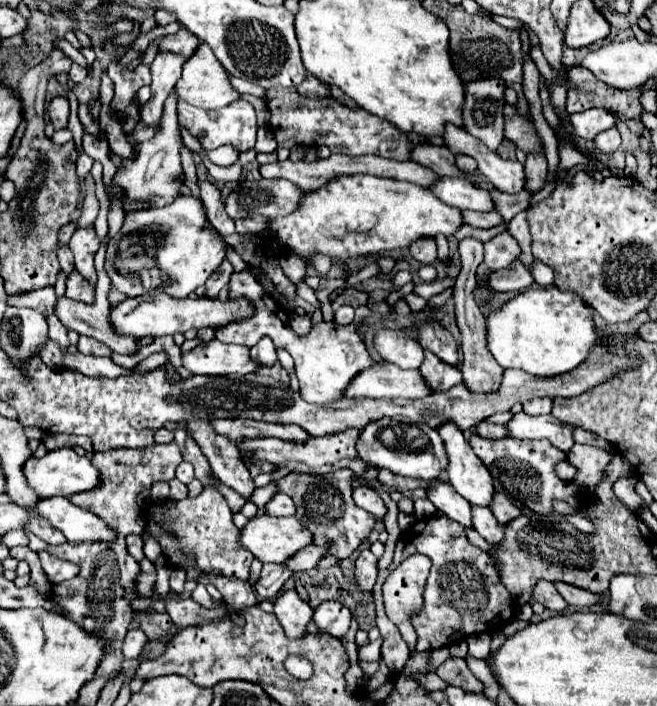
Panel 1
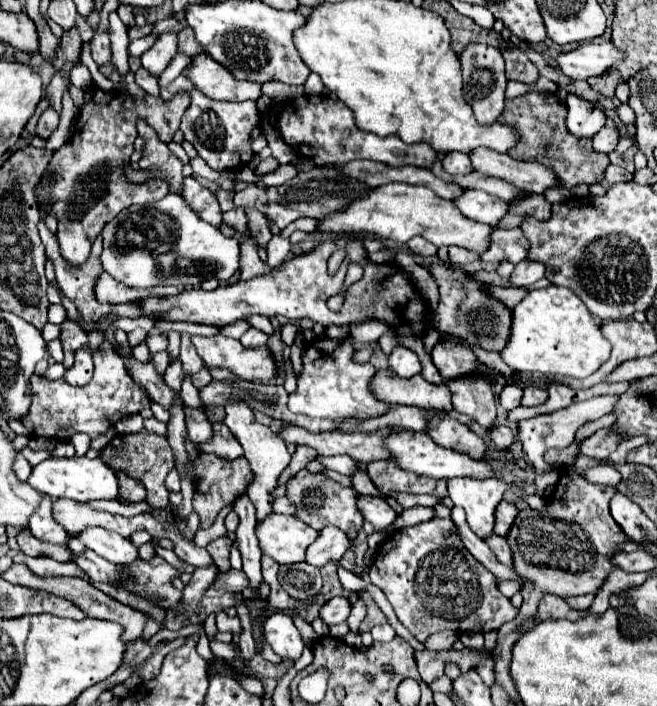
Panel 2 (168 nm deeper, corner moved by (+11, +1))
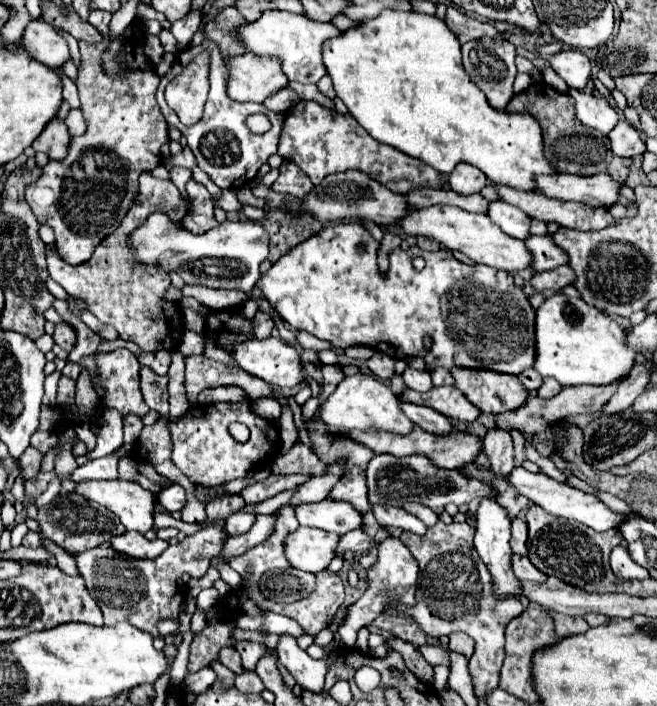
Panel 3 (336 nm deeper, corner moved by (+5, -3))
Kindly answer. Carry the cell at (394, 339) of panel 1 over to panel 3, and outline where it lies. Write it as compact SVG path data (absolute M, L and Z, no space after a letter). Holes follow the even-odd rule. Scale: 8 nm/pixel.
M408 366L408 370L402 374L404 382L408 388L416 390L416 392L428 392L434 384L430 378L430 370L414 370Z

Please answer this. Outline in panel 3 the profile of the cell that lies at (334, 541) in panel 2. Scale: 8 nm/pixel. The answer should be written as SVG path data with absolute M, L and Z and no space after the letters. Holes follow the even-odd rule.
M358 528L358 530L352 530L352 532L340 536L338 556L342 556L344 550L352 550L354 554L358 554L358 552L364 554L364 552L368 552L368 550L372 550L372 548L378 548L378 542Z

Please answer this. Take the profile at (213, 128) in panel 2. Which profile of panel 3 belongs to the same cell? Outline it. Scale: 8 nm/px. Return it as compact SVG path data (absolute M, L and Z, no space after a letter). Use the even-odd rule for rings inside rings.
M202 42L200 46L188 46L186 50L180 50L176 54L176 62L172 64L172 68L162 76L160 80L160 86L158 86L158 92L156 92L156 100L158 100L158 106L166 118L168 124L176 126L182 136L186 136L188 140L188 146L190 150L194 152L196 156L196 164L200 170L204 170L210 180L218 186L218 188L242 188L246 184L250 184L258 172L236 172L236 174L220 174L218 168L214 168L214 162L224 162L228 168L236 168L236 170L260 170L262 164L268 162L268 158L272 154L276 154L278 150L278 142L280 142L280 130L282 130L282 124L284 124L284 114L278 114L278 112L272 112L268 110L264 104L242 104L242 102L234 102L228 98L226 94L226 76L228 76L228 58L222 56L222 52L218 50L218 46L214 46L214 42ZM202 50L210 50L212 54L212 66L210 66L210 94L208 94L208 102L206 102L206 108L204 108L204 116L194 124L194 126L184 126L176 112L172 112L172 108L166 104L164 100L164 88L166 84L178 74L184 70L184 66L190 62L190 58L194 58L198 52ZM250 114L266 114L272 122L272 128L266 132L266 134L252 134L248 128L246 128L246 118Z

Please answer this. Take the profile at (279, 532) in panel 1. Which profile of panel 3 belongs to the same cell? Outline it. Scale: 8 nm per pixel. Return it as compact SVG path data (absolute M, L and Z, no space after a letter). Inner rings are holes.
M298 528L286 538L286 558L290 564L304 572L322 572L330 566L338 548L338 534L318 528Z

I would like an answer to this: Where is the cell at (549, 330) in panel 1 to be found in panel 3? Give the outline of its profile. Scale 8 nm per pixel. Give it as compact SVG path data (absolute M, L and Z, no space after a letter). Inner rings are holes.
M554 294L536 310L534 368L542 376L556 378L562 386L606 386L620 382L632 372L634 356L636 352L626 346L626 334L622 326L580 298Z

